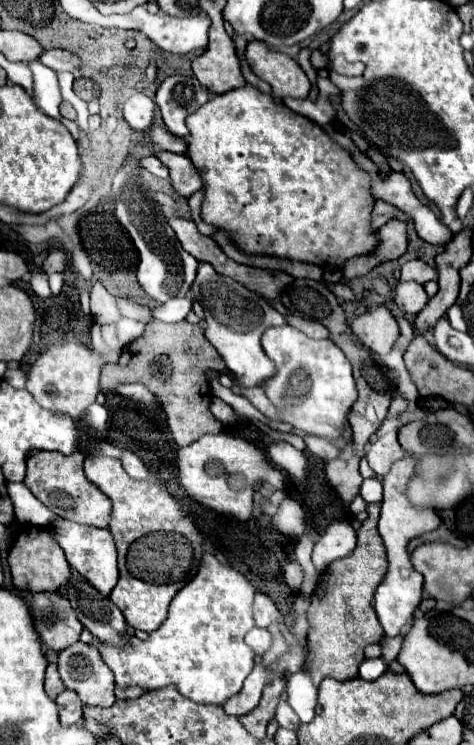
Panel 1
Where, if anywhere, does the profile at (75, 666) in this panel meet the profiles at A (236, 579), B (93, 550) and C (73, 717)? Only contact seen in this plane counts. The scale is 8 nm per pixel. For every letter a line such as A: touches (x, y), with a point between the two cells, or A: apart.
A: touches (105, 662)
B: apart
C: touches (77, 694)

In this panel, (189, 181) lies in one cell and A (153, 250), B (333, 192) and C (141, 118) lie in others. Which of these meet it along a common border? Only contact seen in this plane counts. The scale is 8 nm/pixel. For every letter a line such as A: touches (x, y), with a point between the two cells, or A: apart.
A: touches (168, 151)
B: touches (197, 171)
C: apart

